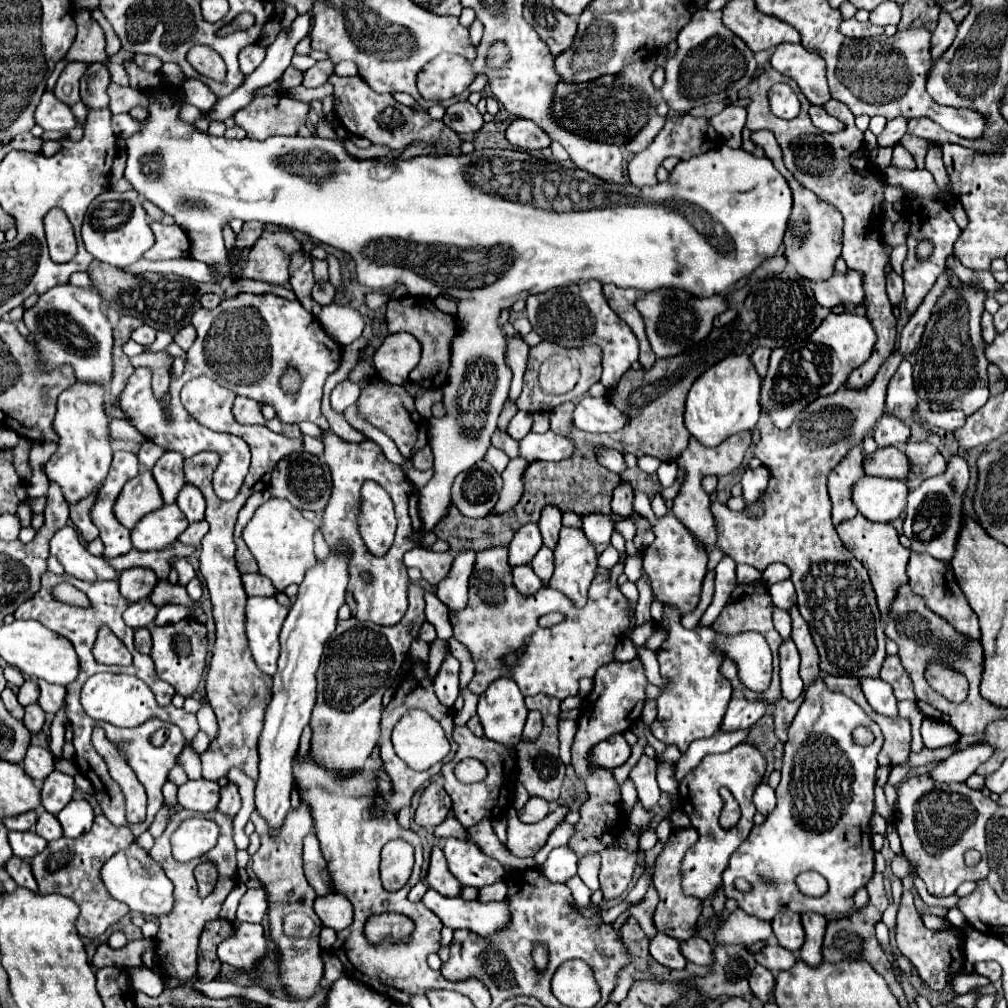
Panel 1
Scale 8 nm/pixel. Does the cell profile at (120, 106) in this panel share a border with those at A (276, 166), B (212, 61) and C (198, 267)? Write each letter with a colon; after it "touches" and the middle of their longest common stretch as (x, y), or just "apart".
A: touches (147, 100)
B: apart
C: apart

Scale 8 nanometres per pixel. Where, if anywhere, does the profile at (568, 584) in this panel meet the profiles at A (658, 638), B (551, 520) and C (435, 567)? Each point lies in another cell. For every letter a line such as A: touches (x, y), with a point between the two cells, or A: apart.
A: apart
B: touches (558, 538)
C: apart

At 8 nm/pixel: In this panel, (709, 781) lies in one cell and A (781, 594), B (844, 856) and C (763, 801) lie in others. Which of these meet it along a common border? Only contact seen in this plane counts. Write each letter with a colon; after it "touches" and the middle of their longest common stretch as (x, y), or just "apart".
A: apart
B: touches (731, 855)
C: touches (752, 796)

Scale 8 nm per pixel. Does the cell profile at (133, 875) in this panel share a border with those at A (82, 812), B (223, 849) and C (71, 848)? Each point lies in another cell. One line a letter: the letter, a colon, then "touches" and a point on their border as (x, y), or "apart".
A: apart
B: touches (168, 879)
C: touches (104, 882)

